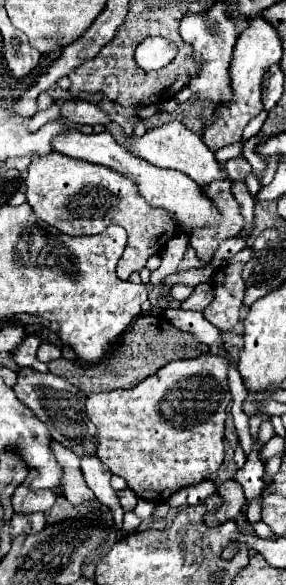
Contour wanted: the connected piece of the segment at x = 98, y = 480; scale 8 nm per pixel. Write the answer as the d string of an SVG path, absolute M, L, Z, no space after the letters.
M84 456L80 460L80 464L82 464L82 474L84 474L88 486L92 488L92 492L96 494L100 504L110 508L110 512L114 516L114 530L116 530L116 534L122 534L124 532L124 528L122 528L124 526L124 510L122 510L122 506L118 502L116 490L110 486L112 472L106 470L106 466L98 458Z

